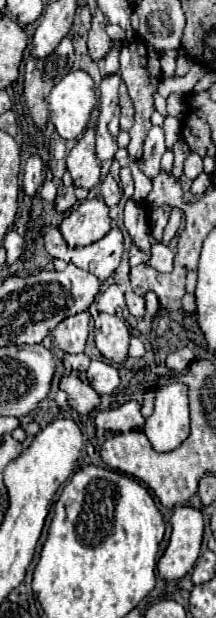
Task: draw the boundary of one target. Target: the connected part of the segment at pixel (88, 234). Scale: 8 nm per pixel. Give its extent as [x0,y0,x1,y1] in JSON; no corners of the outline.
[60,198,112,248]

